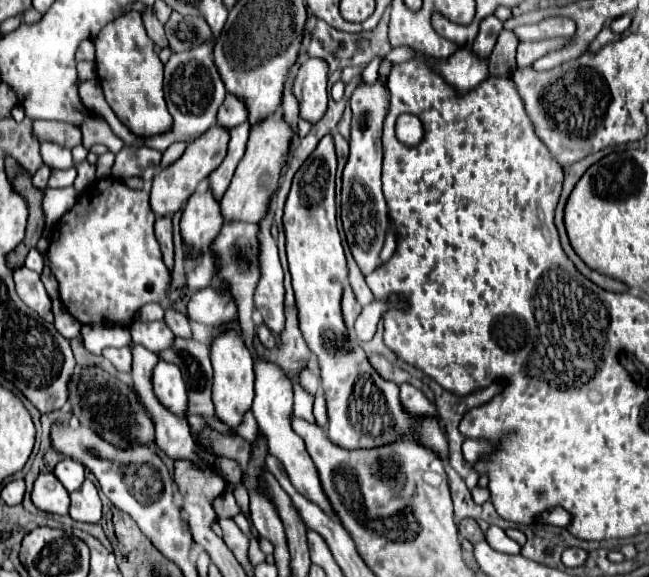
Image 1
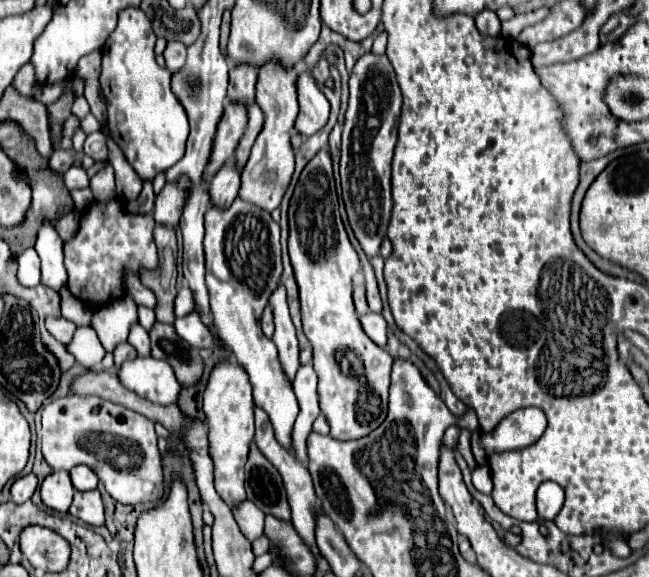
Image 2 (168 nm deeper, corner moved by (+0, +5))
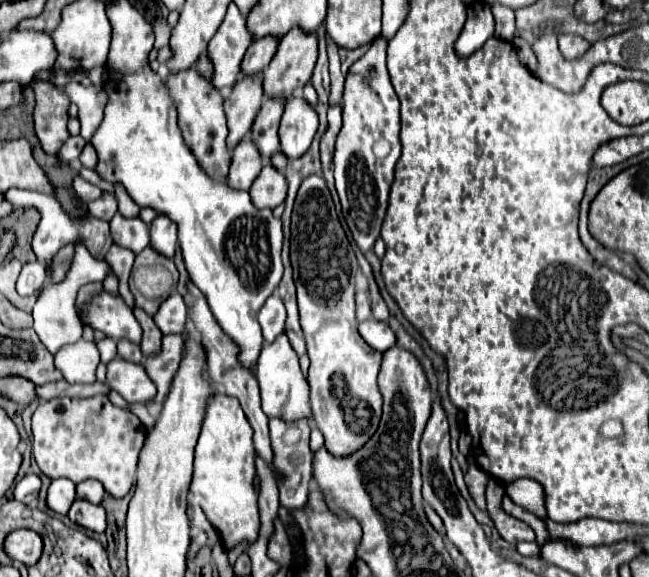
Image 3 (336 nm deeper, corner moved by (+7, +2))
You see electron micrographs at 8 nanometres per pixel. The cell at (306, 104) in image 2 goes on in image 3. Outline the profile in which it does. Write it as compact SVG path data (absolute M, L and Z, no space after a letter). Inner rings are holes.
M300 95L292 97L280 121L280 151L288 159L304 155L316 135L318 115L316 109Z

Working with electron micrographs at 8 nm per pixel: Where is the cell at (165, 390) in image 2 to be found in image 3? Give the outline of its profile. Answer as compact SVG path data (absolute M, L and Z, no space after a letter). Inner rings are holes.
M120 357L108 363L106 383L128 403L148 403L156 397L156 385L146 375L146 369L140 363L130 363Z

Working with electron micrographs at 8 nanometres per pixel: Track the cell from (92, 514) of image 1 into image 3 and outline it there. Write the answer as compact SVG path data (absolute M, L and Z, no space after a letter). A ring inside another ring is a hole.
M76 499L68 511L68 519L84 529L102 533L106 529L106 513L102 505L88 503L84 499Z

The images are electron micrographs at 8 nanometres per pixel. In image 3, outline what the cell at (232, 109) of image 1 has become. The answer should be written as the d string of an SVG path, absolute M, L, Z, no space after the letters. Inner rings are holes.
M264 37L264 39L254 41L248 47L248 51L246 51L246 55L244 55L242 63L240 63L240 73L244 77L258 75L270 63L276 47L278 47L278 41L272 39L272 37Z

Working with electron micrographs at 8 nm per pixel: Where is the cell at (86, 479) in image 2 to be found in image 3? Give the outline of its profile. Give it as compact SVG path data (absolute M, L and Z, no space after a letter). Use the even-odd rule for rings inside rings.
M86 479L82 483L76 485L76 495L80 499L86 499L90 503L100 503L102 497L104 497L104 487L100 481L94 481L94 479Z

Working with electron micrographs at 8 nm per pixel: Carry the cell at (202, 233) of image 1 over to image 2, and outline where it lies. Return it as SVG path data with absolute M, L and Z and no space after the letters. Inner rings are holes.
M235 158L223 164L223 168L211 180L211 204L219 208L229 208L237 198L241 188L241 168L235 164Z

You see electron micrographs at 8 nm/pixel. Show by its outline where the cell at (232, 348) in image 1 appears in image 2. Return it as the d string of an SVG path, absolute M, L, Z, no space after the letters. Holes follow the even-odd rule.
M235 362L217 364L209 376L207 390L203 394L203 412L207 418L209 428L209 456L213 460L213 476L215 476L215 490L221 500L235 508L239 506L245 496L245 462L249 454L249 444L253 442L255 426L253 426L253 396L251 396L251 382L247 380L247 372L239 368Z

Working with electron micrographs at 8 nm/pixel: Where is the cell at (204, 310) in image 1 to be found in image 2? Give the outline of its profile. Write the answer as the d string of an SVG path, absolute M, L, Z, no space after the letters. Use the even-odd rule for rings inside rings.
M189 314L185 318L175 320L173 324L177 336L181 340L185 340L191 348L209 348L211 346L211 332L207 332L207 328L203 328L199 316Z

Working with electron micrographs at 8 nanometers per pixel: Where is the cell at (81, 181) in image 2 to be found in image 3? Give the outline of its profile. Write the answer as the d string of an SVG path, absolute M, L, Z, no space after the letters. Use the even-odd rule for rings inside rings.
M76 177L76 179L72 181L72 189L74 189L74 193L78 195L78 199L84 201L84 203L90 203L90 201L94 201L94 199L98 199L98 197L102 195L102 193L100 193L100 187L84 181L82 177Z

